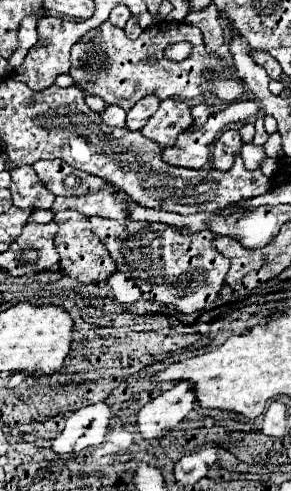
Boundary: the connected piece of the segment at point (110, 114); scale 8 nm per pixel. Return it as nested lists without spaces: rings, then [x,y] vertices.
[[[108,105],[108,109],[100,117],[104,123],[108,123],[112,127],[124,127],[126,125],[126,111],[122,107],[116,107],[116,105]]]

